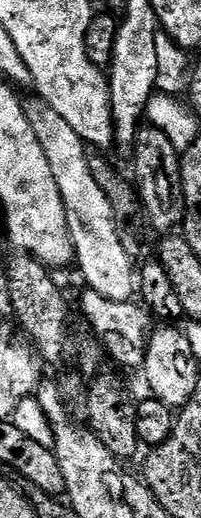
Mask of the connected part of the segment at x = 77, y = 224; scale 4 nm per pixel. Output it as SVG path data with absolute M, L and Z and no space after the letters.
M44 102L36 103L30 103L27 108L31 130L35 130L35 138L39 138L43 154L47 154L51 174L55 174L55 186L59 186L59 194L63 198L76 267L81 267L81 276L89 283L86 284L88 291L103 294L103 298L111 298L111 302L133 300L135 260L127 254L127 250L123 250L123 242L119 242L119 230L115 230L111 202L107 202L103 186L99 186L99 182L95 182L95 174L91 174L90 149L85 140L71 130L65 119L55 114L55 110L48 108Z

